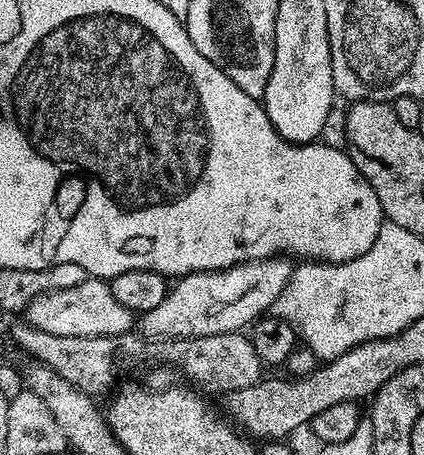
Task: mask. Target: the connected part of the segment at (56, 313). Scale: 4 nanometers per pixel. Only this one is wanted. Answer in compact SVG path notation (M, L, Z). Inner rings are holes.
M88 276L84 282L73 287L50 290L37 295L25 309L26 325L49 332L53 336L74 338L109 338L123 336L131 326L133 312L113 296L110 281Z

